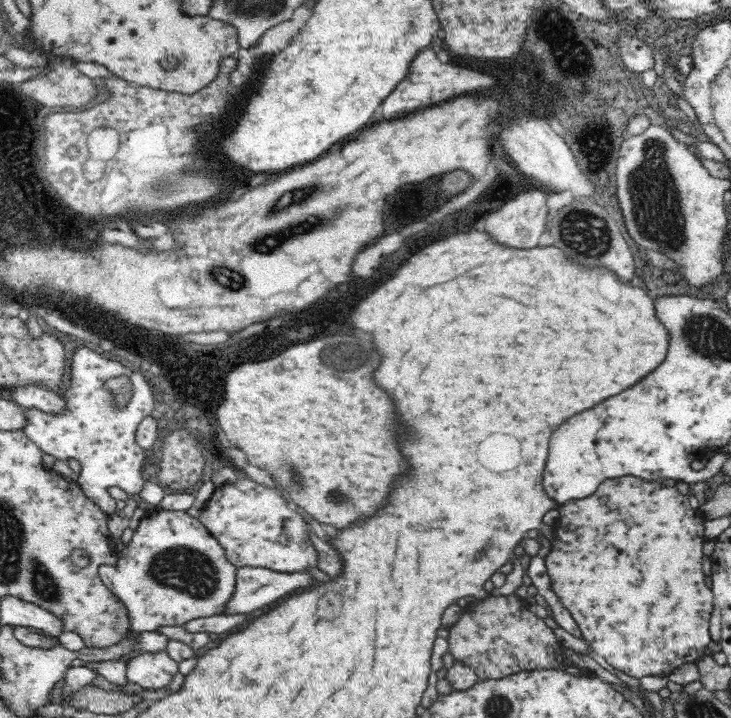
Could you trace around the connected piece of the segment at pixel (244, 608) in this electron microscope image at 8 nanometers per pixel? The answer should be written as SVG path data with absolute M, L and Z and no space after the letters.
M241 566L237 569L236 586L234 594L226 606L226 615L248 614L254 610L260 610L272 602L278 602L280 598L284 599L298 592L298 590L306 590L312 588L316 584L316 578L309 573L281 573L264 567Z

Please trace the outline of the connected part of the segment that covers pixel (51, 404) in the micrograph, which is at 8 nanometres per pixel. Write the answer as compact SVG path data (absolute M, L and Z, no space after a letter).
M44 385L18 388L9 396L23 408L35 408L45 413L59 414L66 408L64 399Z

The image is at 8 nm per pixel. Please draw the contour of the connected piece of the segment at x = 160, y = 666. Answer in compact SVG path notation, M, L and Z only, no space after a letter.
M167 651L140 653L126 664L127 682L140 684L144 689L160 690L178 674L178 662Z

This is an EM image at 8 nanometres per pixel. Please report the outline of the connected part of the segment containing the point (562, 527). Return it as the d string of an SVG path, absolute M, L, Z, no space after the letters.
M632 475L603 480L590 496L567 500L558 507L554 523L555 537L549 543L551 551L545 558L552 589L578 623L583 639L614 668L639 679L643 676L667 676L675 668L695 663L705 654L706 646L711 641L709 620L714 598L713 590L706 584L706 575L702 571L703 544L708 540L704 536L704 523L699 510L690 505L689 496L681 494L676 486L665 486L660 480L647 481Z

